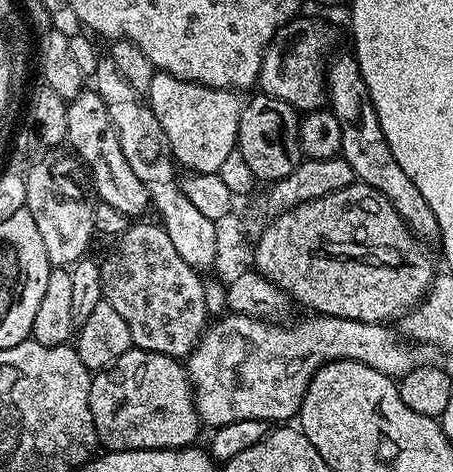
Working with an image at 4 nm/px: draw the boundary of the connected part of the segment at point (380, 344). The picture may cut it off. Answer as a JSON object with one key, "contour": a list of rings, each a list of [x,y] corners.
{"contour":[[[227,314],[204,331],[191,355],[186,357],[185,367],[194,389],[196,412],[206,427],[208,424],[208,429],[214,430],[229,422],[241,422],[245,418],[287,422],[290,421],[287,420],[290,416],[291,419],[298,417],[303,395],[313,374],[324,364],[332,364],[335,360],[356,360],[365,366],[373,366],[373,370],[392,378],[401,378],[422,364],[436,363],[437,349],[432,344],[410,342],[386,323],[370,324],[318,314],[308,317],[308,320],[297,321],[292,328],[283,328],[287,326],[279,322]]]}

